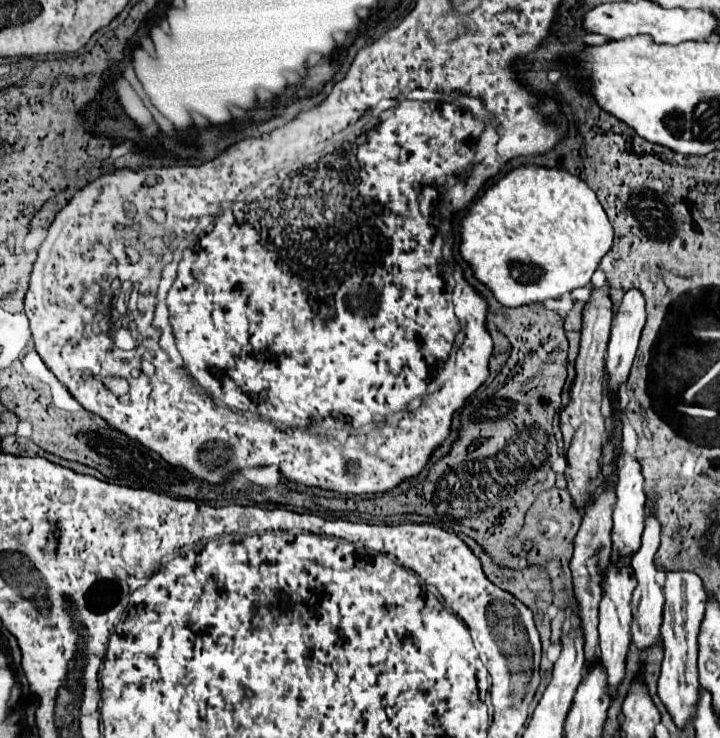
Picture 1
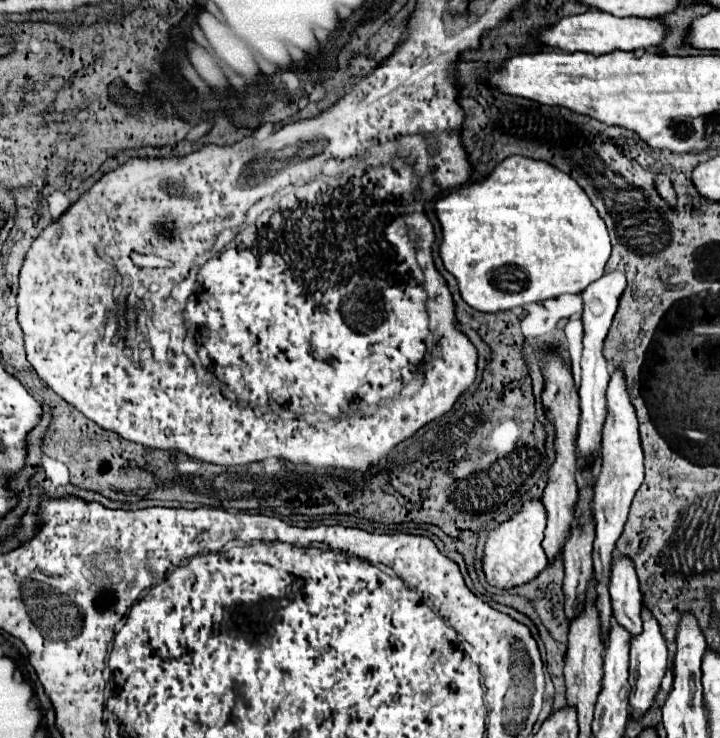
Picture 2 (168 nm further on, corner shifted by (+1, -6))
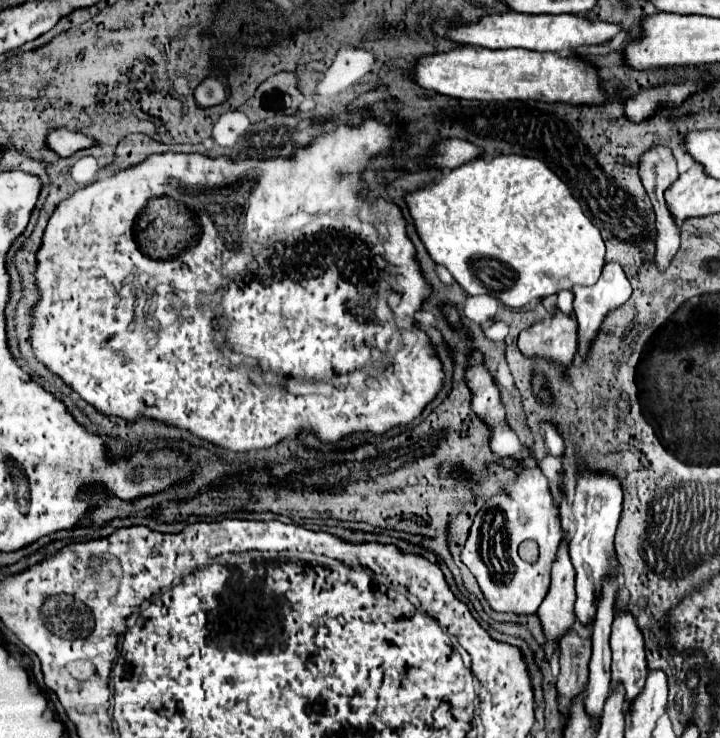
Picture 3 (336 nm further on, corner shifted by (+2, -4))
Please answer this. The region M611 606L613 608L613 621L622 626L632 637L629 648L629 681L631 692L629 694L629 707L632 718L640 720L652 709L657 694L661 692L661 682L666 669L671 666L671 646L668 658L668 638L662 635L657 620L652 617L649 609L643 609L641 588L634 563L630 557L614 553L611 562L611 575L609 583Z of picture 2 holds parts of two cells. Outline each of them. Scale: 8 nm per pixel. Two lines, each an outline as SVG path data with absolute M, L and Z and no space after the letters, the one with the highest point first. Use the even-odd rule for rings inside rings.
M614 553L609 583L613 621L633 638L643 630L642 594L637 573L630 557Z
M642 609L642 623L643 630L639 636L631 639L629 648L629 681L631 685L631 692L629 694L629 707L632 718L635 721L640 720L647 712L652 709L657 694L661 692L661 682L666 674L666 669L671 666L671 646L670 655L668 658L668 638L662 635L661 628L657 620L652 617L649 609Z

